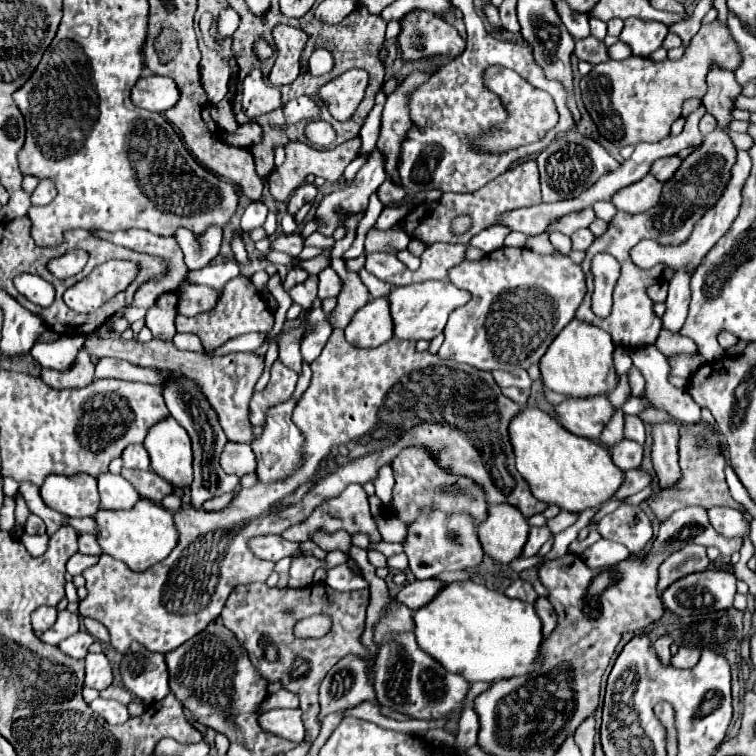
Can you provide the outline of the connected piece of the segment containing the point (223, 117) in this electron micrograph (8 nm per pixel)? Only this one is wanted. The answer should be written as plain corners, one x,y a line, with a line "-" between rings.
232,78
229,83
229,91
223,101
217,103
216,109
211,109
211,115
219,128
233,132
239,124
235,120
232,111
232,99
236,93
236,79

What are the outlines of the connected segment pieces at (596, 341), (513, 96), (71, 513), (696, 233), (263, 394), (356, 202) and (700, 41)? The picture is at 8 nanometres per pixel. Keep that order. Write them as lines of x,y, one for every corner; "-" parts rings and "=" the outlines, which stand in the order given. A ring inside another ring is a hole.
574,319
574,323
570,323
570,327
566,327
566,331
562,331
562,335
558,335
558,339
554,339
544,353
544,359
540,361
542,381
548,389
572,399
608,395
618,385
612,351
614,345
610,345
610,335
598,327
590,327
588,323
578,323
578,319
=
504,67
488,69
486,71
486,87
490,87
490,91
500,95
500,99
502,99
504,107
508,109
510,117
508,117
506,123
496,125
490,135
486,135
478,141
480,149
502,153
502,151
508,151
508,149
514,149
514,147
520,147
520,145
536,143
558,123
558,111
556,111
552,97
546,91
538,91
538,89
530,87
530,83
526,83
512,69
504,69
=
48,475
40,495
50,509
68,517
92,517
98,511
98,487
92,475
=
738,151
736,163
734,163
734,167
732,167
732,171
730,171
730,181
728,181
722,197
720,197
718,203
716,203
714,207
710,207
710,209
706,211
706,215
696,223
690,239
688,239
686,243
678,245
678,247
664,247
664,245
656,245
654,241
642,241
642,243
638,243
638,245
632,249
632,261
640,268
642,259
642,261
648,261
650,265
654,265
654,263
664,263
664,265
672,267
674,271
678,271
678,269
682,269
682,267
696,269
698,261
704,259
704,255
708,253
708,249
712,249
712,247
716,245
716,241
730,229
732,221
736,219
738,209
740,209
740,203
742,203
742,195
740,195
740,193
742,193
742,187
744,187
748,175
750,175
750,167
752,167
750,155
744,153
744,151
=
274,361
272,377
264,391
258,391
250,401
250,421
254,427
266,425
266,411
282,401
288,401
296,389
298,373
288,369
282,361
=
374,149
370,161
356,173
350,185
336,187
320,201
314,213
314,217
320,221
318,233
332,237
336,227
342,227
352,215
364,211
368,207
368,197
386,177
386,171
382,171
382,155
378,155
378,149
-
338,211
344,211
344,215
338,215
=
714,21
700,27
686,47
684,57
678,61
666,59
662,63
652,63
644,57
628,57
626,61
594,65
592,71
580,79
582,101
600,135
616,147
636,145
642,141
656,143
670,135
672,123
682,115
682,103
688,97
702,97
706,93
706,71
710,63
722,63
722,67
736,71
740,61
740,51
730,37
728,27

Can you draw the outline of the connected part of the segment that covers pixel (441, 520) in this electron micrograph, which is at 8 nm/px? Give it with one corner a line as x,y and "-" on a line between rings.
426,515
426,519
418,519
418,523
410,523
408,537
404,543
404,553
410,559
410,569
416,579
428,579
442,571
460,571
472,569
482,561
482,545
476,535
476,527
470,515

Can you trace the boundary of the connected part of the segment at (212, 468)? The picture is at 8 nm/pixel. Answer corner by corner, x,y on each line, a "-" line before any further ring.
166,371
164,375
168,375
168,379
162,385
162,395
164,395
166,407
168,407
170,415
174,419
178,419
178,423
188,431
188,435
192,439
192,449
194,449
194,463
192,463
194,479
190,485
192,505
202,505
206,499
234,491
234,483
240,483
240,479
236,475
228,475
220,469
220,455
222,455
228,439
220,427
218,413
212,409
212,405
208,403
206,395
200,391
200,387
196,385
194,379
186,377
182,373
174,373
174,371

